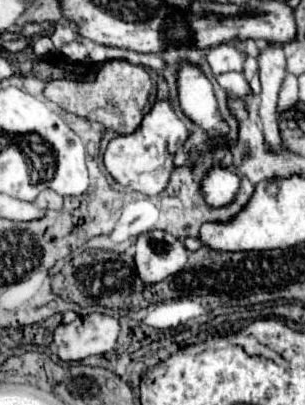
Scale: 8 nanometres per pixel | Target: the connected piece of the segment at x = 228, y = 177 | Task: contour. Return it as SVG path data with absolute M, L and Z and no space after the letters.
M213 163L207 175L199 181L201 195L209 209L227 207L229 203L233 203L239 193L239 185L241 179L239 173L235 171L235 165L219 165L219 163Z

